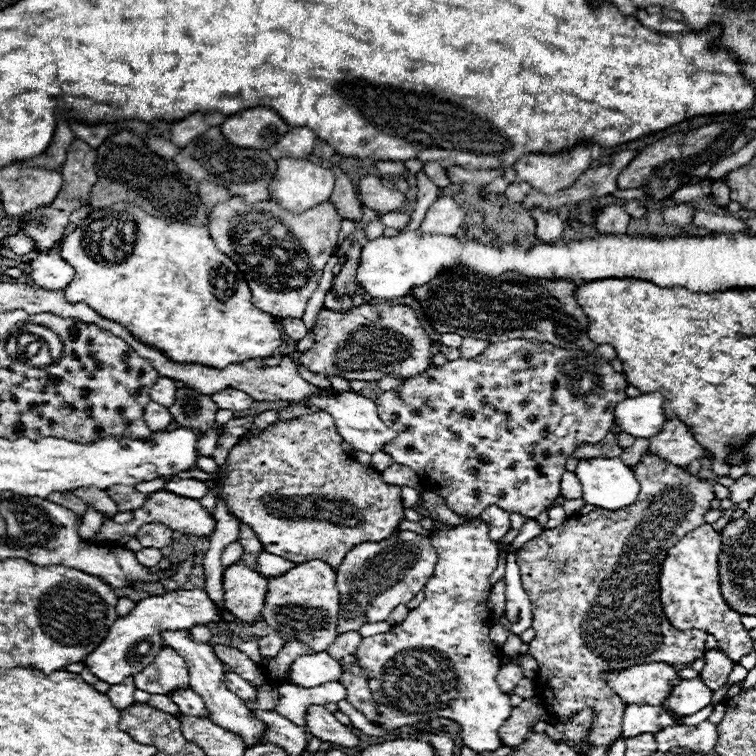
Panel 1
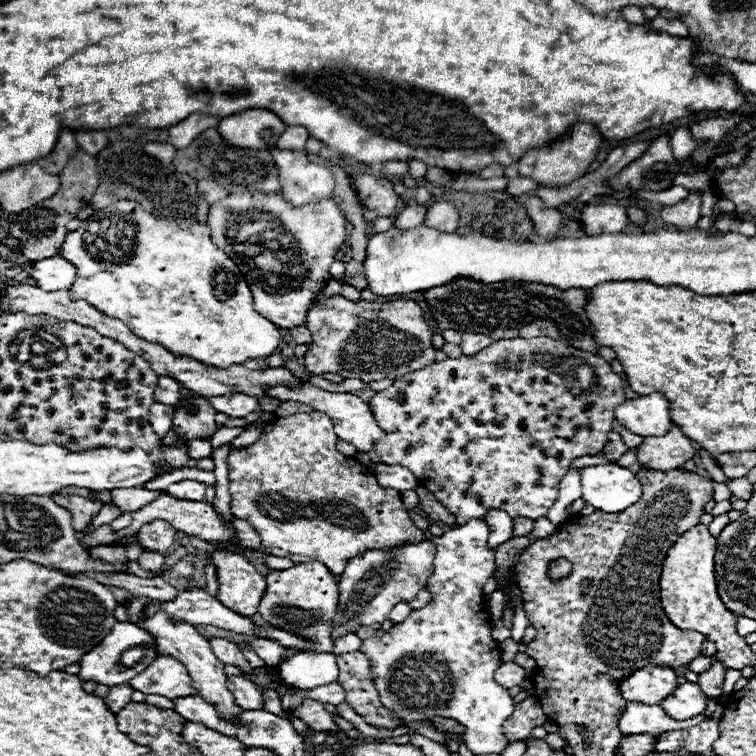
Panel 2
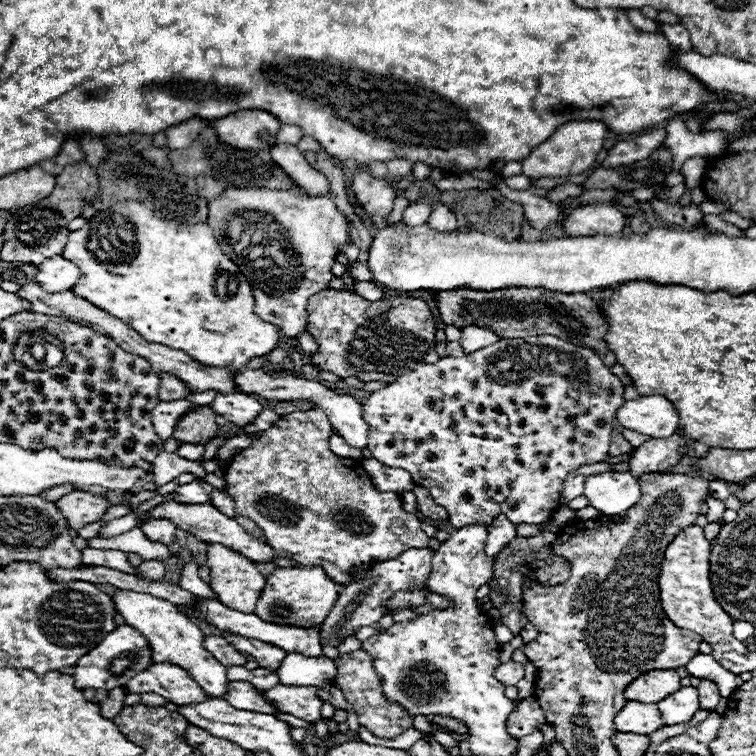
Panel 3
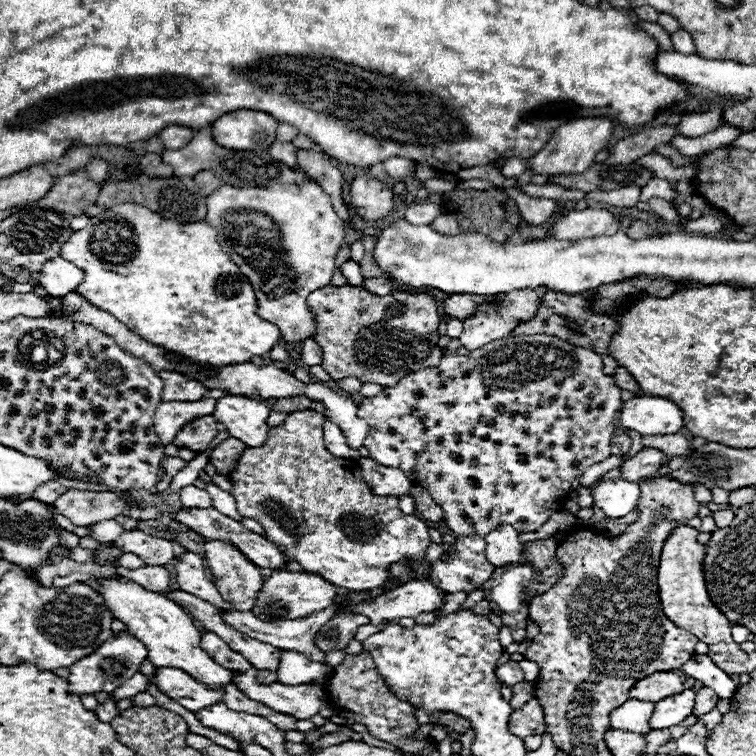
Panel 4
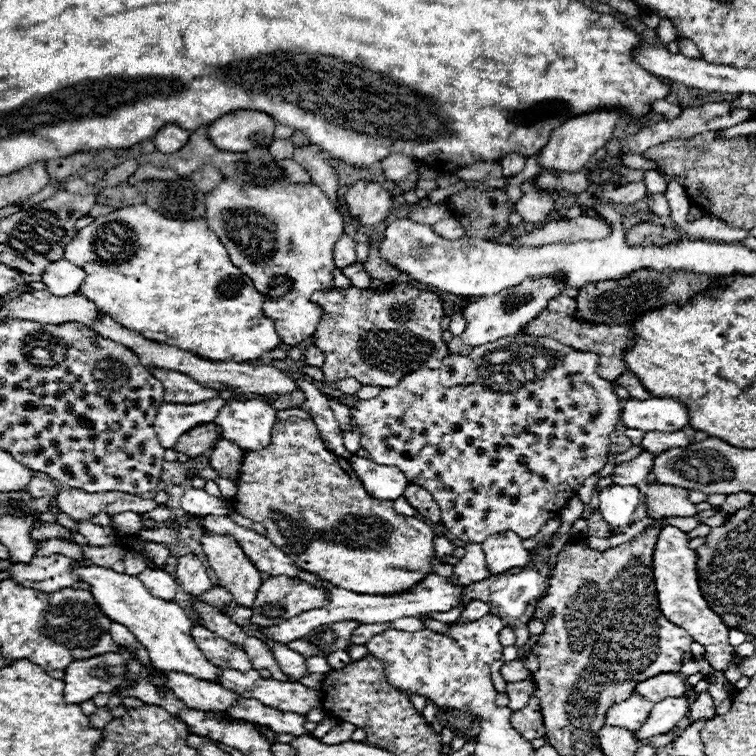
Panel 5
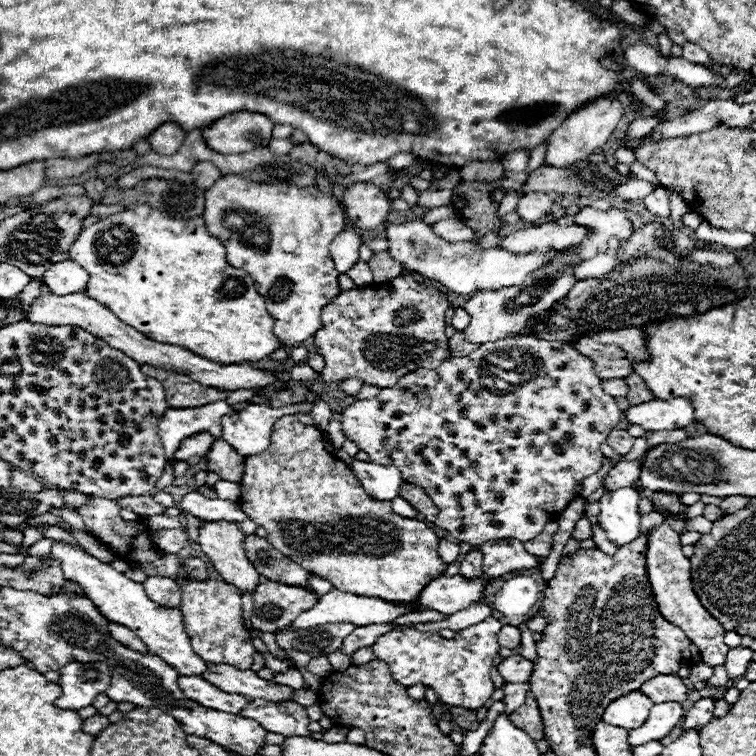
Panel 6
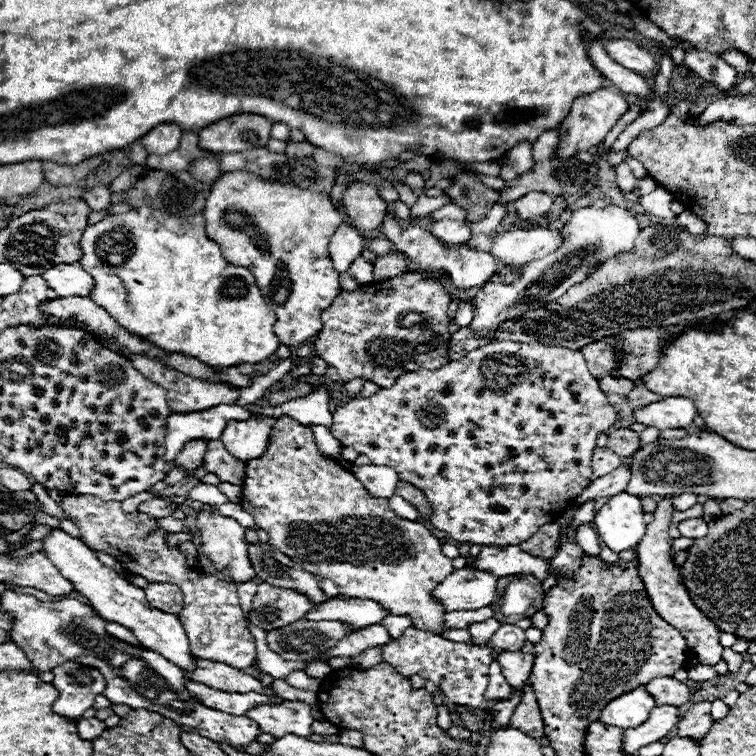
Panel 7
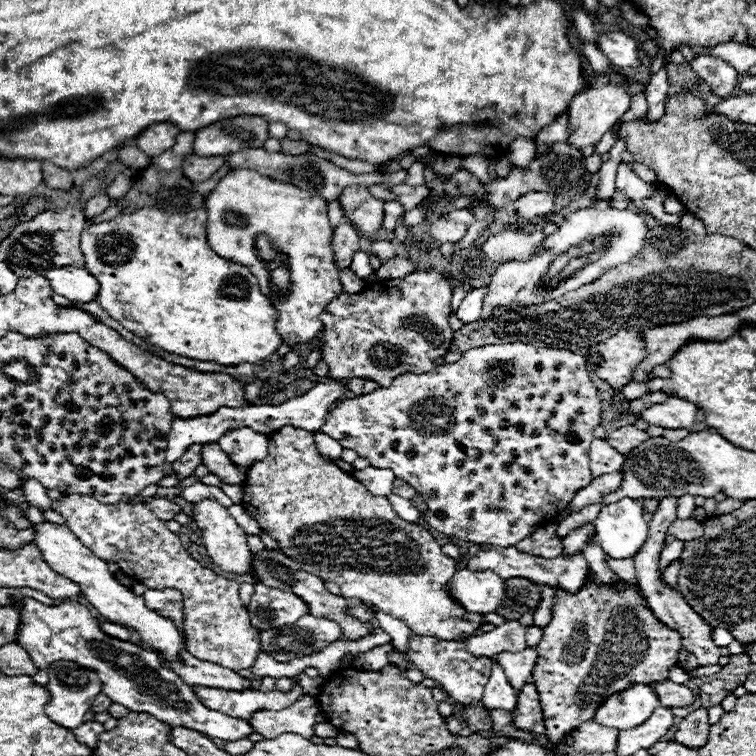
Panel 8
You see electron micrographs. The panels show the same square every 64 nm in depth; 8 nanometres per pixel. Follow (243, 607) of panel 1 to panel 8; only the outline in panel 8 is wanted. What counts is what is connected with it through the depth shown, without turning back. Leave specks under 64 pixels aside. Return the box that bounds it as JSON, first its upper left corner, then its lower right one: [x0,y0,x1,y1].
[192,498,250,574]

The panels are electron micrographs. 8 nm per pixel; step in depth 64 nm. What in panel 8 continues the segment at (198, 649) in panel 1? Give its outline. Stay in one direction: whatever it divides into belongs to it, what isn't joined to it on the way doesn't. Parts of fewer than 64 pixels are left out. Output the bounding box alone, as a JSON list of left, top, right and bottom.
[32,522,184,658]

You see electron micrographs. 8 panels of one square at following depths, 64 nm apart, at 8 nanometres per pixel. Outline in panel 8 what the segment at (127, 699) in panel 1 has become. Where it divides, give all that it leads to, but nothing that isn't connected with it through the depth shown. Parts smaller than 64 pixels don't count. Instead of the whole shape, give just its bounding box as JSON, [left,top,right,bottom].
[74,722,104,750]

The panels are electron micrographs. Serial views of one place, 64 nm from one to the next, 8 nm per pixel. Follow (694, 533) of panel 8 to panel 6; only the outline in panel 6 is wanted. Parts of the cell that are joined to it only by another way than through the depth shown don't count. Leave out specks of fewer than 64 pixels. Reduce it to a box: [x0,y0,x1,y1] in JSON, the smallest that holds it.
[684,516,712,534]

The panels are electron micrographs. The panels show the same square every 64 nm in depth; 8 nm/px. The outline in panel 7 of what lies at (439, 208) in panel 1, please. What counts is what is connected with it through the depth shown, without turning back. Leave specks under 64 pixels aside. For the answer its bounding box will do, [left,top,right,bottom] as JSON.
[430,220,470,244]

